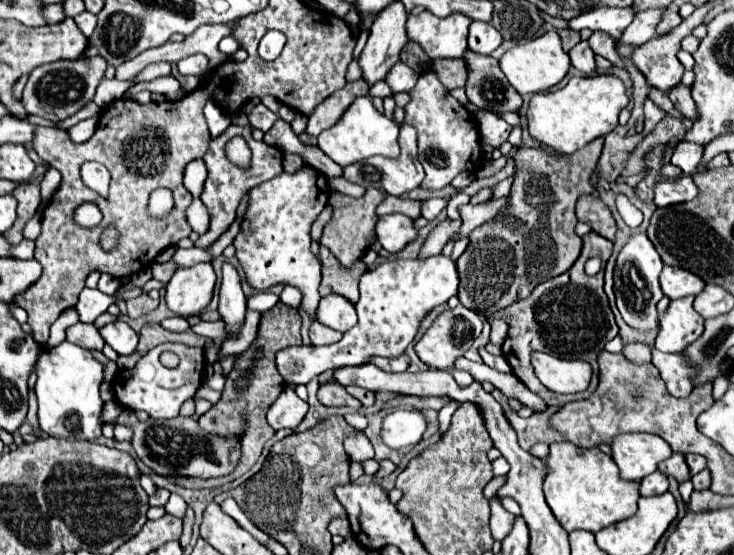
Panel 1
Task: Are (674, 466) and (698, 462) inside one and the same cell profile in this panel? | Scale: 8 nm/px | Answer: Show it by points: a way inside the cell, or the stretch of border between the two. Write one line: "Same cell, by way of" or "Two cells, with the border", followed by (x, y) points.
Two cells, with the border (685, 453), (685, 461), (688, 465), (691, 475)

